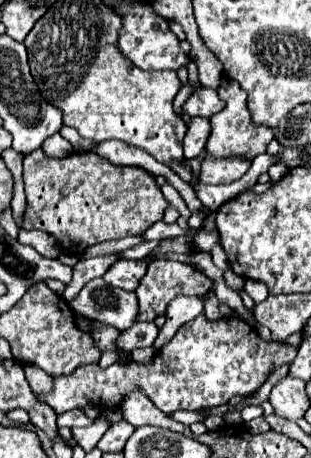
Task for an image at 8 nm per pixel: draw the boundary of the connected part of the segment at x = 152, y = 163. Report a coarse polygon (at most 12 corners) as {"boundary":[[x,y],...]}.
{"boundary":[[106,140],[90,152],[112,164],[140,166],[162,174],[182,194],[192,212],[202,202],[192,188],[146,150],[120,140]]}

